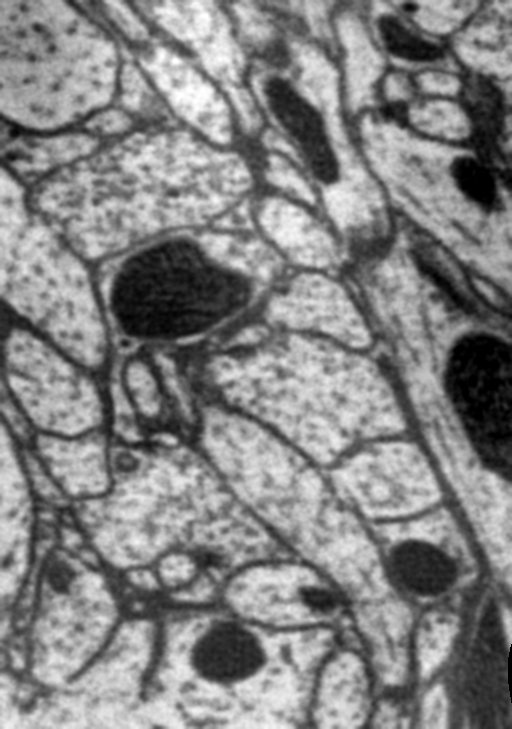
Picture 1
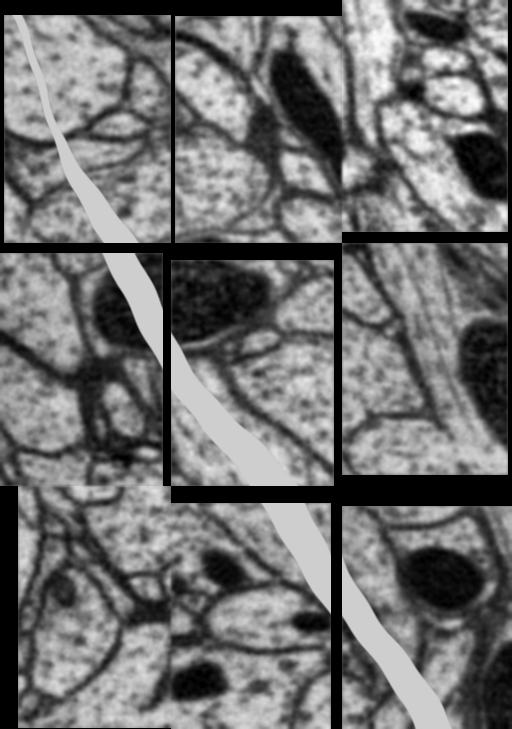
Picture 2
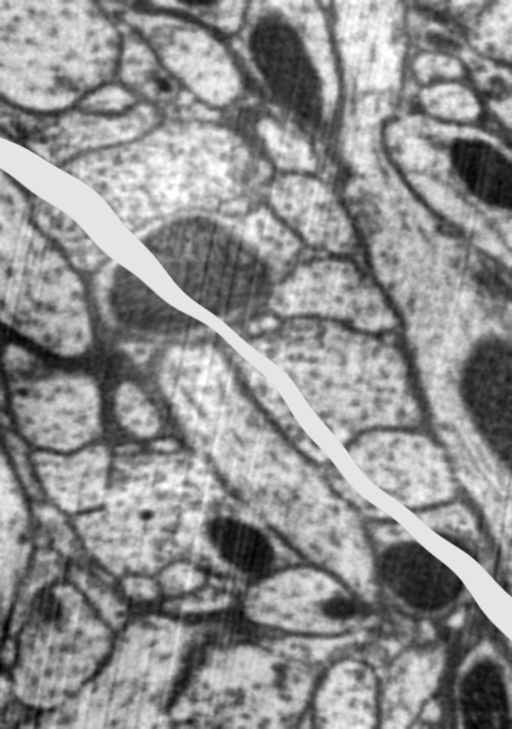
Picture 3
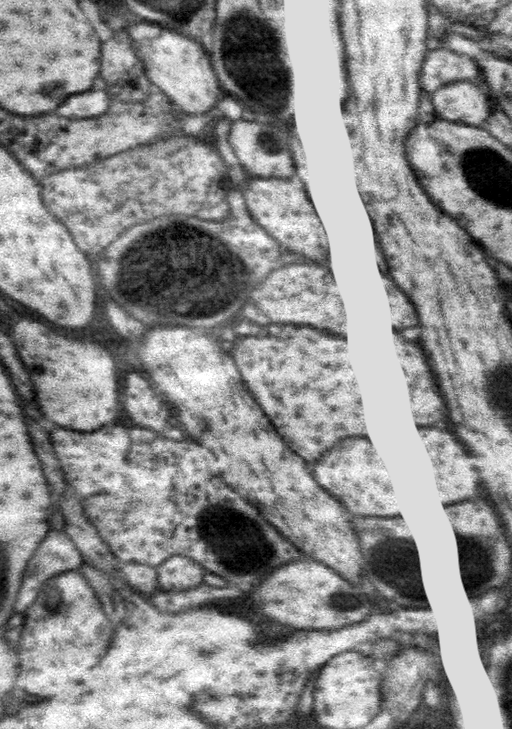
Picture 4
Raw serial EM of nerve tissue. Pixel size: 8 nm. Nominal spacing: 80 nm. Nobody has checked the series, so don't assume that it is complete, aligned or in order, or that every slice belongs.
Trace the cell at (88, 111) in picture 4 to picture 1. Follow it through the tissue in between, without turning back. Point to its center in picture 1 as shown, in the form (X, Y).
(112, 121)

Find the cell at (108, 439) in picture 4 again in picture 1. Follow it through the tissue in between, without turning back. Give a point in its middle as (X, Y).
(80, 466)

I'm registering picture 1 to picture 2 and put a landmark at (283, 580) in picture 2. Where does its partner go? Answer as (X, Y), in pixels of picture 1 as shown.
(308, 556)

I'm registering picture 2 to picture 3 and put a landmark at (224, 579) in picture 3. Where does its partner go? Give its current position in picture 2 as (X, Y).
(200, 598)

